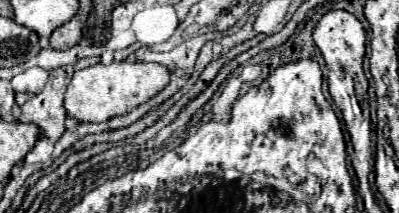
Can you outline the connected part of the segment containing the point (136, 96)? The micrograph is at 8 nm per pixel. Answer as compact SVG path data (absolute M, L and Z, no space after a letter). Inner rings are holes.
M112 62L108 66L94 64L84 70L74 72L64 106L68 116L76 118L78 122L106 122L108 118L128 114L136 106L154 98L164 86L170 82L170 70L162 64L146 64L146 62Z

